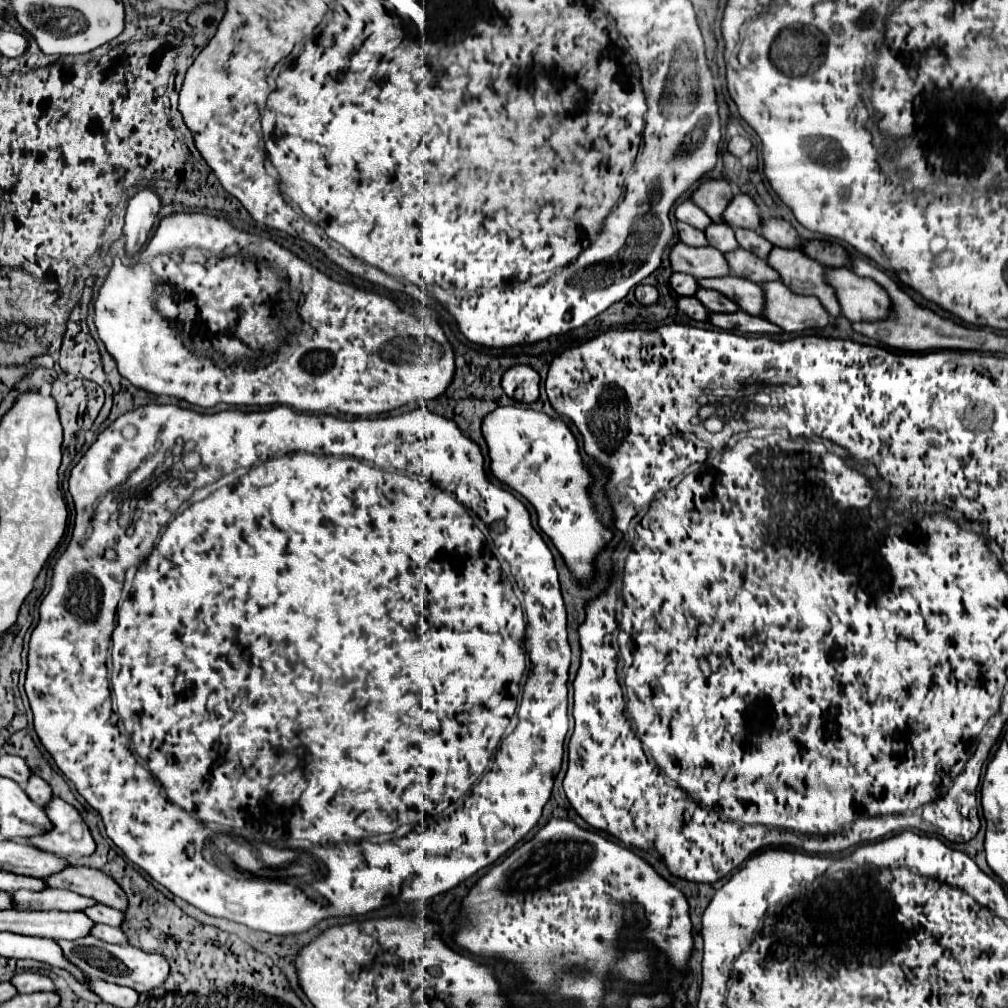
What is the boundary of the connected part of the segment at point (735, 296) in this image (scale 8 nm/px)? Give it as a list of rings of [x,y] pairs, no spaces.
[[[727,275],[727,277],[717,277],[717,279],[701,279],[699,285],[705,289],[715,289],[715,291],[723,293],[725,297],[731,297],[731,301],[735,301],[743,311],[747,311],[751,315],[763,313],[763,305],[765,305],[763,287],[753,281],[747,281],[747,279],[735,277],[735,275]]]

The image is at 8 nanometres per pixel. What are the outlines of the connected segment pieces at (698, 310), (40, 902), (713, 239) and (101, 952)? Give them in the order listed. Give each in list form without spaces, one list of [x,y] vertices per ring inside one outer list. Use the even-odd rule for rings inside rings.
[[[679,297],[679,309],[695,321],[709,321],[709,311],[697,297]]]
[[[45,889],[45,891],[25,891],[13,893],[15,901],[19,901],[19,909],[55,909],[55,911],[83,911],[87,907],[97,905],[95,899],[77,895],[73,891],[61,889]]]
[[[711,223],[705,233],[707,233],[707,239],[709,239],[709,245],[715,247],[715,249],[719,249],[721,253],[729,253],[729,251],[739,249],[739,243],[735,239],[733,227],[729,227],[729,225]]]
[[[83,937],[79,941],[61,941],[63,953],[69,961],[75,961],[91,979],[103,979],[115,985],[127,985],[137,993],[147,993],[161,987],[169,975],[169,963],[159,953],[147,953],[133,945],[111,945],[97,937]]]

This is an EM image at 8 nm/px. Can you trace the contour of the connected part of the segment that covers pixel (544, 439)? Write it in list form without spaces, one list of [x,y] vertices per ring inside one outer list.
[[[499,407],[483,419],[483,435],[489,445],[493,475],[519,491],[535,507],[539,527],[553,539],[579,583],[587,585],[593,573],[593,559],[601,547],[611,541],[613,533],[605,529],[595,515],[589,497],[593,477],[583,465],[577,441],[569,427],[561,419],[551,419],[539,411]]]

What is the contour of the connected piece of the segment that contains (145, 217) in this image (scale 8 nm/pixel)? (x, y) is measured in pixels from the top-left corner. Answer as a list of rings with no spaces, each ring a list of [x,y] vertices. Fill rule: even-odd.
[[[143,189],[129,201],[123,225],[127,257],[133,257],[145,245],[159,209],[161,209],[159,195],[153,189]]]

